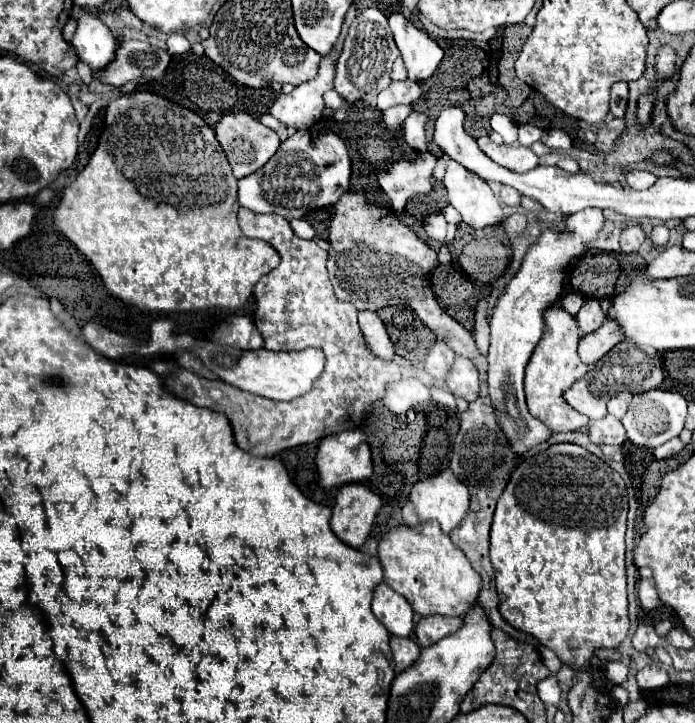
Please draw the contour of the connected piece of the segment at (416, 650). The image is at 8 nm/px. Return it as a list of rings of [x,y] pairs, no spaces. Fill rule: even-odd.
[[[392,636],[390,648],[392,648],[392,654],[394,654],[394,662],[396,662],[396,674],[400,674],[408,666],[412,666],[416,662],[418,654],[420,654],[420,646],[414,644],[414,640],[410,640],[410,638]]]

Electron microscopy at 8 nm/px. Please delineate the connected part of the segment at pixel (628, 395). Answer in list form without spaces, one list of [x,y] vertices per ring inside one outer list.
[[[628,390],[618,392],[614,398],[608,400],[608,412],[612,416],[616,416],[616,418],[622,418],[626,414],[626,410],[628,410],[630,400],[632,400],[632,392],[628,392]]]

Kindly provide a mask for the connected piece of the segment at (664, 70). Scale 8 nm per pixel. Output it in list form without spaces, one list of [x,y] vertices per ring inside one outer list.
[[[664,46],[658,56],[656,56],[656,72],[658,72],[658,78],[664,80],[664,78],[670,78],[676,70],[676,54],[670,46]]]

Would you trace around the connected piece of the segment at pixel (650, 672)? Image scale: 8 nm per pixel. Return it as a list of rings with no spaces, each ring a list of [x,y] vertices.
[[[650,664],[642,670],[636,672],[636,680],[638,680],[638,686],[642,690],[658,690],[658,688],[664,688],[668,686],[670,678],[668,678],[668,672],[656,664]]]

